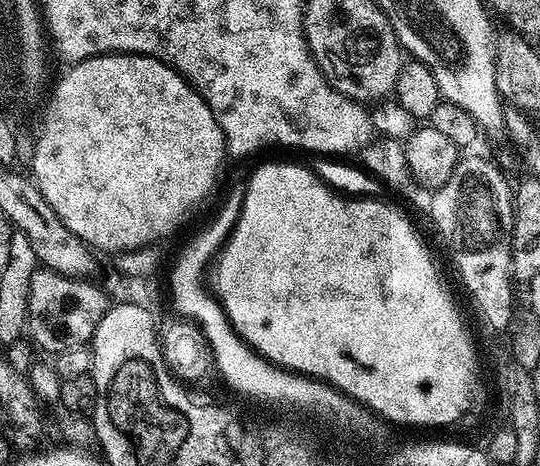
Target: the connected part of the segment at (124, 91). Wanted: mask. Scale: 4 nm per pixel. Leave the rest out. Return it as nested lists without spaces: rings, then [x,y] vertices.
[[[113,53],[96,55],[92,59],[82,59],[71,64],[69,71],[56,83],[52,96],[48,99],[48,108],[44,111],[44,124],[39,125],[35,136],[36,147],[30,162],[31,178],[42,197],[49,202],[54,212],[72,230],[82,242],[97,252],[114,251],[121,253],[138,250],[140,247],[159,244],[167,235],[172,235],[192,215],[192,210],[216,187],[216,178],[220,175],[220,166],[226,160],[224,134],[206,101],[187,81],[174,70],[167,67],[161,59],[152,59],[148,55],[130,55]]]

